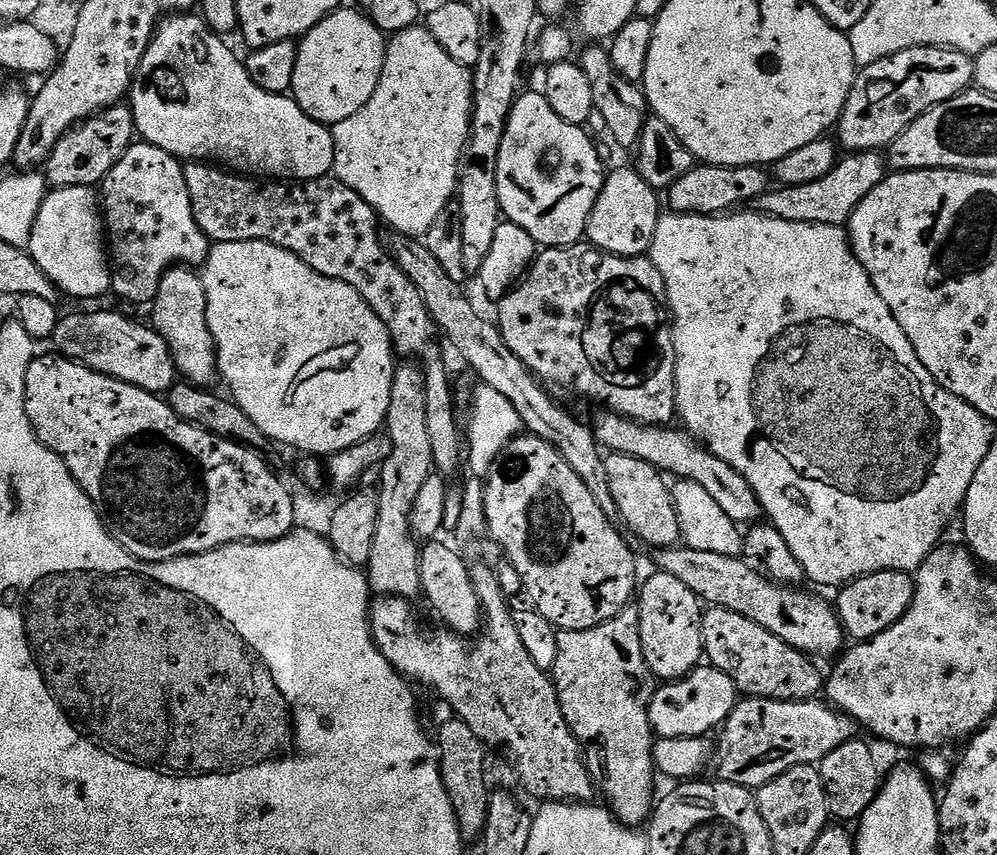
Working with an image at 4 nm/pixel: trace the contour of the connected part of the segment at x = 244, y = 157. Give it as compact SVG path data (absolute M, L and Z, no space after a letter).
M168 14L156 25L156 32L152 35L150 46L146 54L140 60L136 71L136 78L132 81L130 89L130 107L132 110L132 122L139 139L145 144L153 144L162 150L166 150L181 162L211 162L216 166L223 166L236 174L243 174L249 178L267 178L272 182L295 182L298 180L317 180L329 175L334 169L334 138L329 125L320 124L314 118L310 118L298 106L291 95L279 92L267 92L254 82L248 73L247 63L240 60L232 53L229 41L225 37L216 35L204 17L199 14Z

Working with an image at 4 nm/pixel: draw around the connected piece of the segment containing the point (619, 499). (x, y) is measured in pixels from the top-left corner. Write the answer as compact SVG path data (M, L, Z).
M613 452L606 459L606 475L610 478L610 494L614 494L614 503L618 505L623 527L636 535L641 545L649 544L649 549L655 550L681 543L676 503L672 501L672 488L667 484L669 481L665 473L650 466L650 462L642 462L633 456Z

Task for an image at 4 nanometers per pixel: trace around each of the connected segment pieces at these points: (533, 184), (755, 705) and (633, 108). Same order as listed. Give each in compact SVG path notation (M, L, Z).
M543 91L526 92L517 95L515 102L512 104L512 113L508 119L506 134L502 138L502 150L498 150L498 170L496 171L496 177L498 178L498 202L500 203L500 211L503 219L507 223L522 226L522 230L526 230L526 234L530 234L530 238L534 238L537 245L543 246L544 248L571 248L572 245L579 244L585 239L587 222L591 216L591 210L594 209L595 200L603 188L606 168L600 165L600 152L596 149L595 142L584 133L585 129L583 127L571 125L570 122L563 121L551 109L550 102L547 101Z
M744 698L722 725L720 748L714 752L715 775L728 784L755 790L778 774L803 764L820 765L826 754L857 739L858 725L839 708L820 698L810 700L762 700Z
M588 46L578 58L578 65L586 74L593 94L595 115L608 127L612 140L620 148L635 149L640 143L640 135L650 115L648 100L640 84L631 84L618 70L614 70L614 62L610 58L608 48L604 46Z

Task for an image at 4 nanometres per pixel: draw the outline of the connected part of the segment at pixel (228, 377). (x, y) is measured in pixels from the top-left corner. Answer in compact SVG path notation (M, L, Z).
M255 240L254 242L226 242L225 244L213 243L211 245L208 261L202 266L202 279L204 282L204 289L206 290L206 318L210 326L210 334L212 335L213 342L216 343L216 366L219 375L224 376L224 380L228 383L228 388L231 399L240 407L246 414L246 418L250 418L250 422L254 422L254 426L258 426L258 430L262 430L262 434L273 445L285 444L288 448L297 448L300 454L311 454L317 458L327 458L346 450L350 446L354 446L358 442L367 440L368 437L377 435L385 427L388 419L388 411L390 410L390 390L394 382L394 374L398 367L397 357L392 351L392 339L386 330L386 326L382 326L382 318L378 318L378 314L374 314L374 310L370 310L370 306L366 306L366 302L362 298L362 294L358 294L358 290L354 290L354 286L350 286L346 282L338 282L334 278L326 278L322 274L318 274L314 270L310 270L310 266L306 266L306 262L302 262L302 258L298 258L294 254L290 254L290 250L282 250L282 246L274 246L270 242L262 242Z

